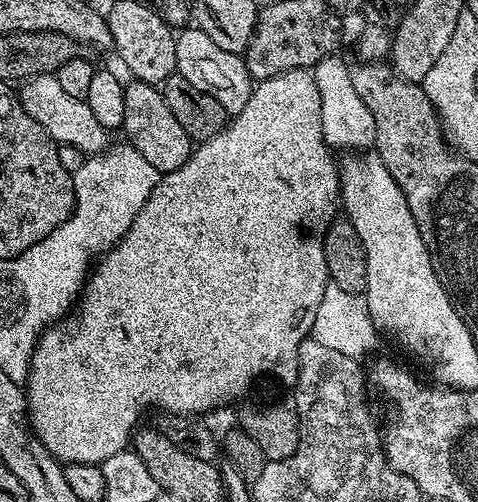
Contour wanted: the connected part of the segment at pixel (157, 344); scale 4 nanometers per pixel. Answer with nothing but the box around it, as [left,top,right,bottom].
[26,70,340,464]

